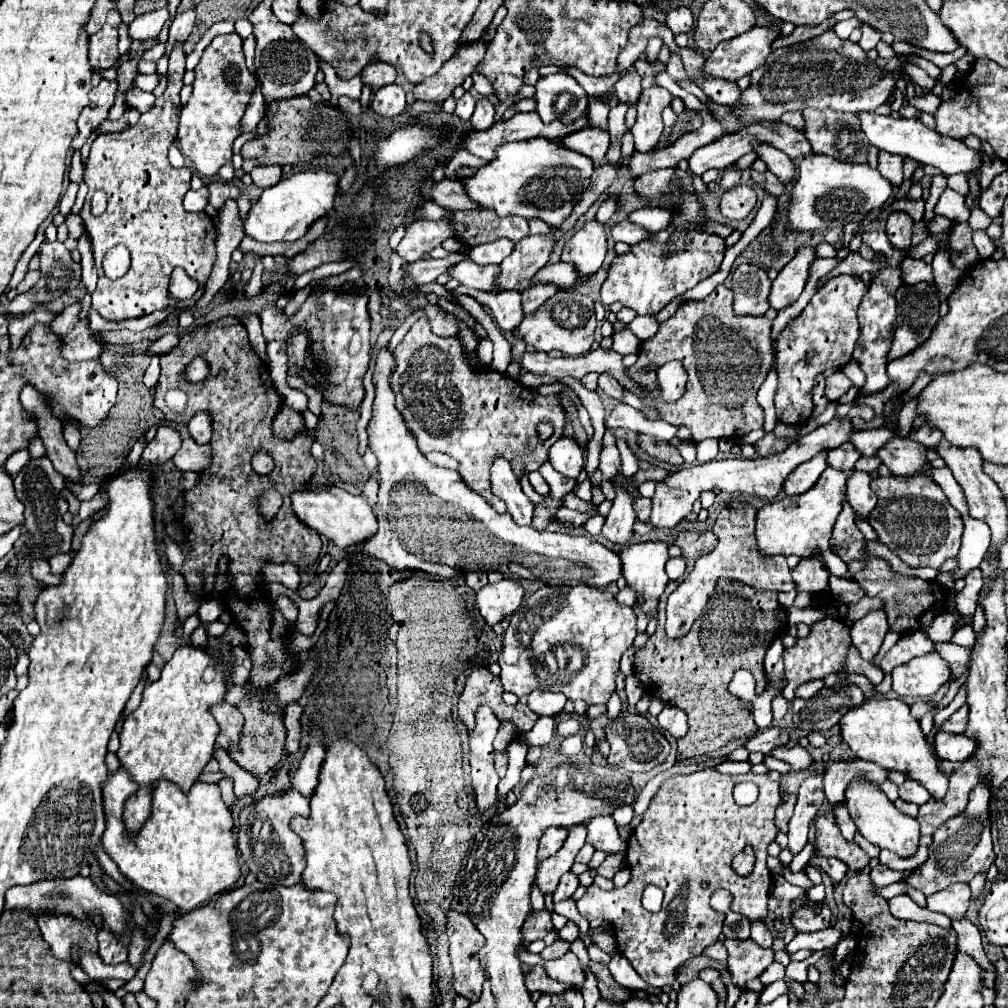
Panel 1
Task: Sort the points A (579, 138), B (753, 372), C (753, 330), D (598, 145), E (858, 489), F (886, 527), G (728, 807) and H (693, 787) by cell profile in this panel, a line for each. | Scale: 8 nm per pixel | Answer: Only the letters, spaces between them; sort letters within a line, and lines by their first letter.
A D
B C
E
F
G H

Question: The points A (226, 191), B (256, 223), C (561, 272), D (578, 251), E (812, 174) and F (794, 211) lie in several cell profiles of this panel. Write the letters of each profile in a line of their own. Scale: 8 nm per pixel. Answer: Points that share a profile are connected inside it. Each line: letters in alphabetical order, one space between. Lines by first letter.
A
B
C
D
E F

